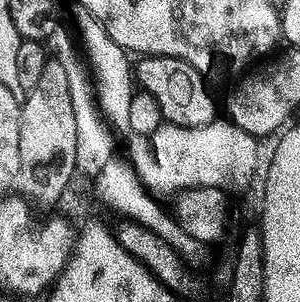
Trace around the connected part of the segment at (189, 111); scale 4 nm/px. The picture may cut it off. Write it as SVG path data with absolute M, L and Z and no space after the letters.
M150 56L135 64L135 84L140 91L151 94L159 104L162 121L177 127L205 127L218 115L213 96L205 85L206 77L177 57Z

